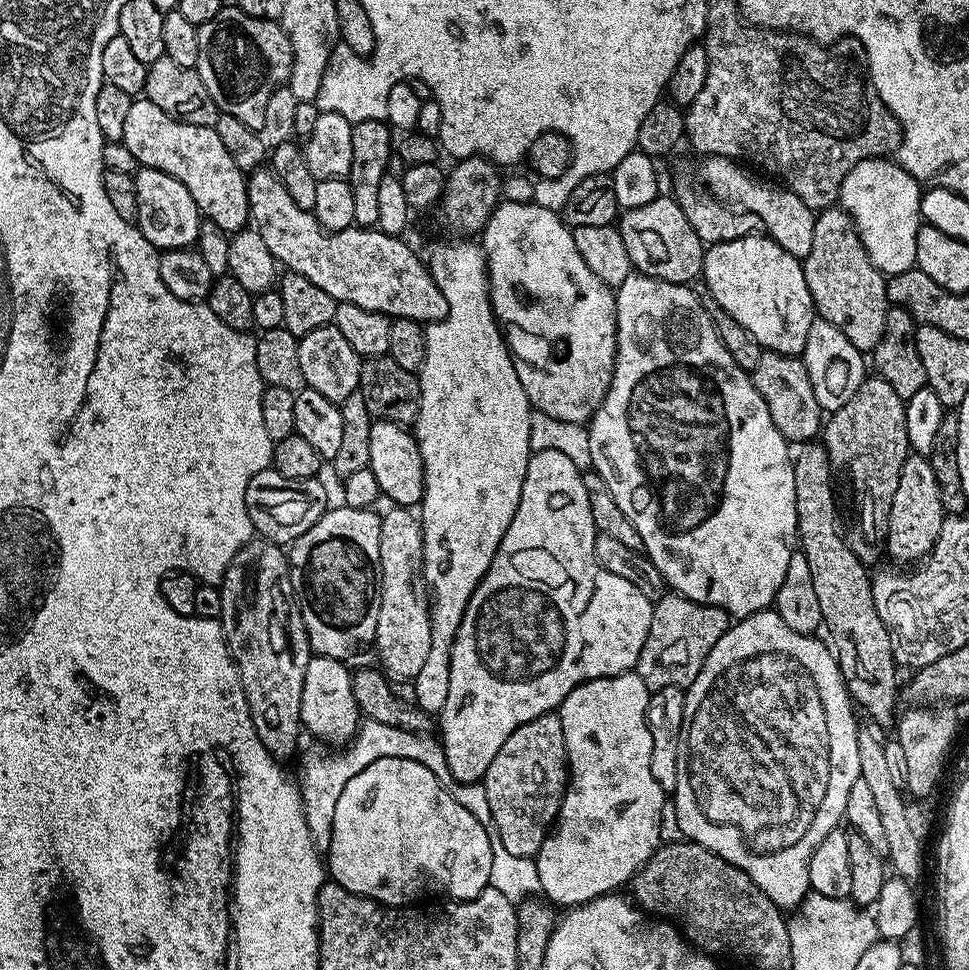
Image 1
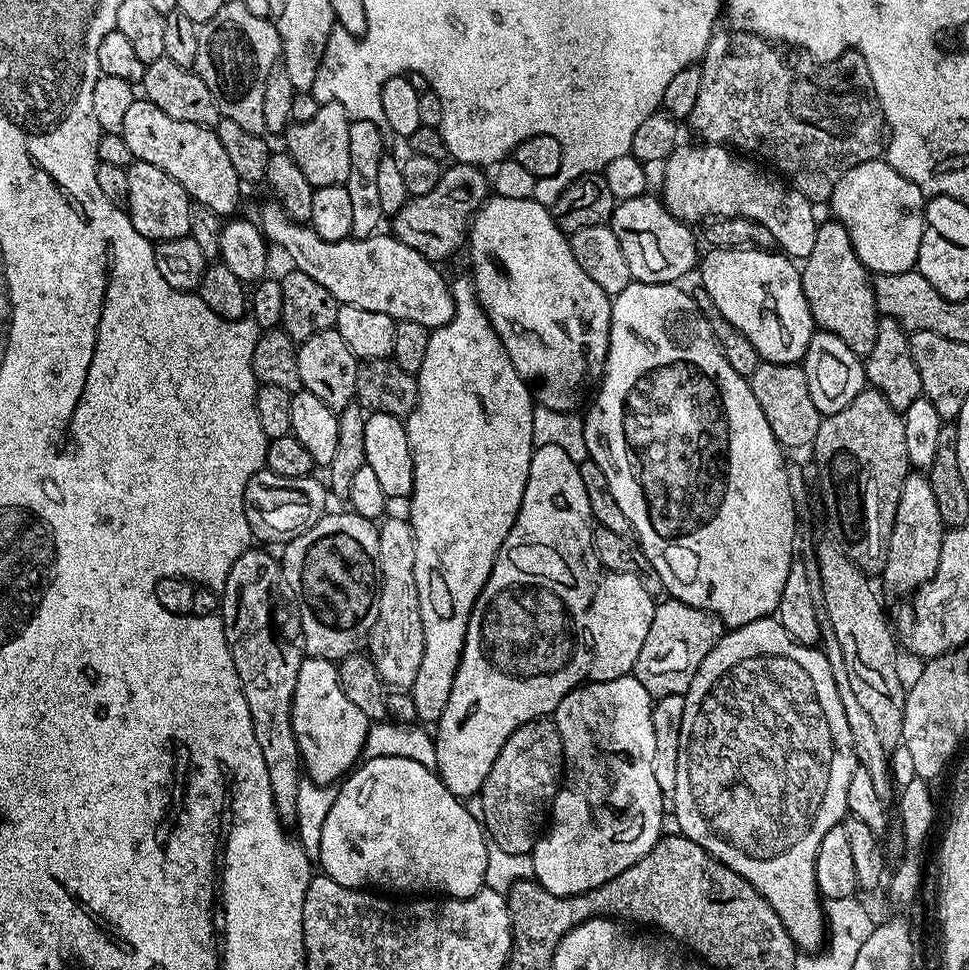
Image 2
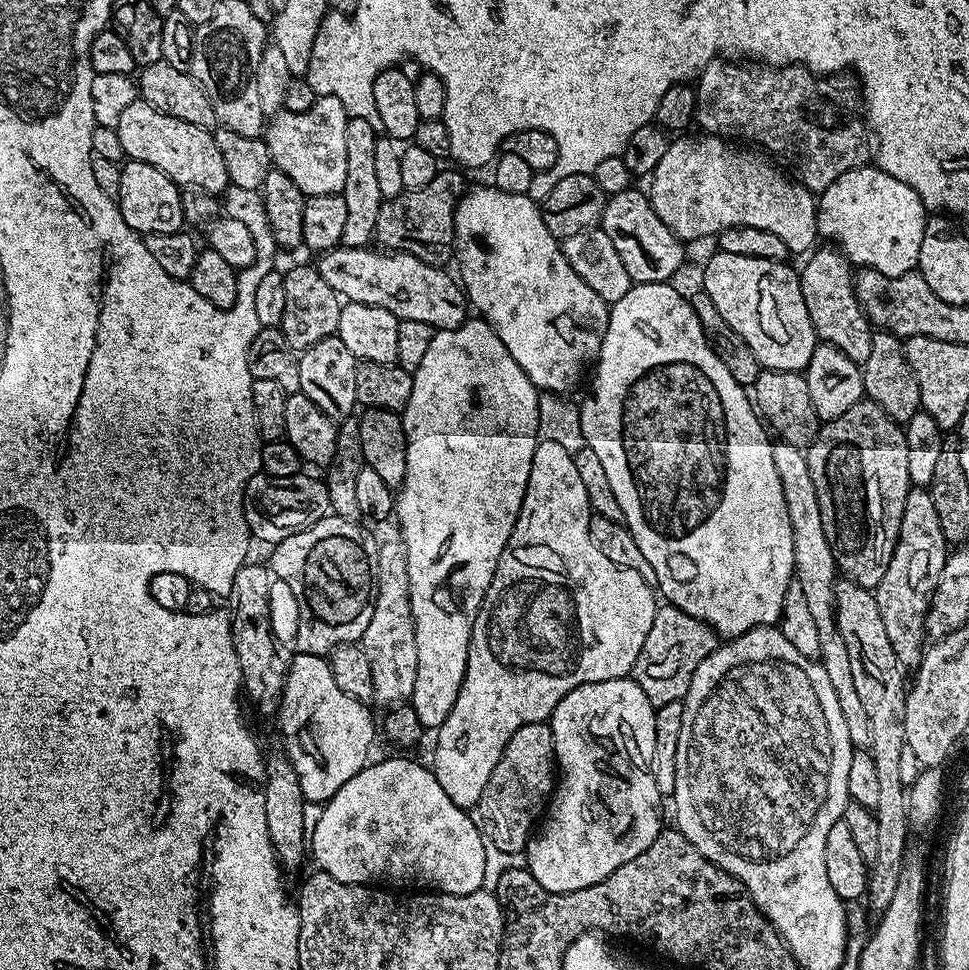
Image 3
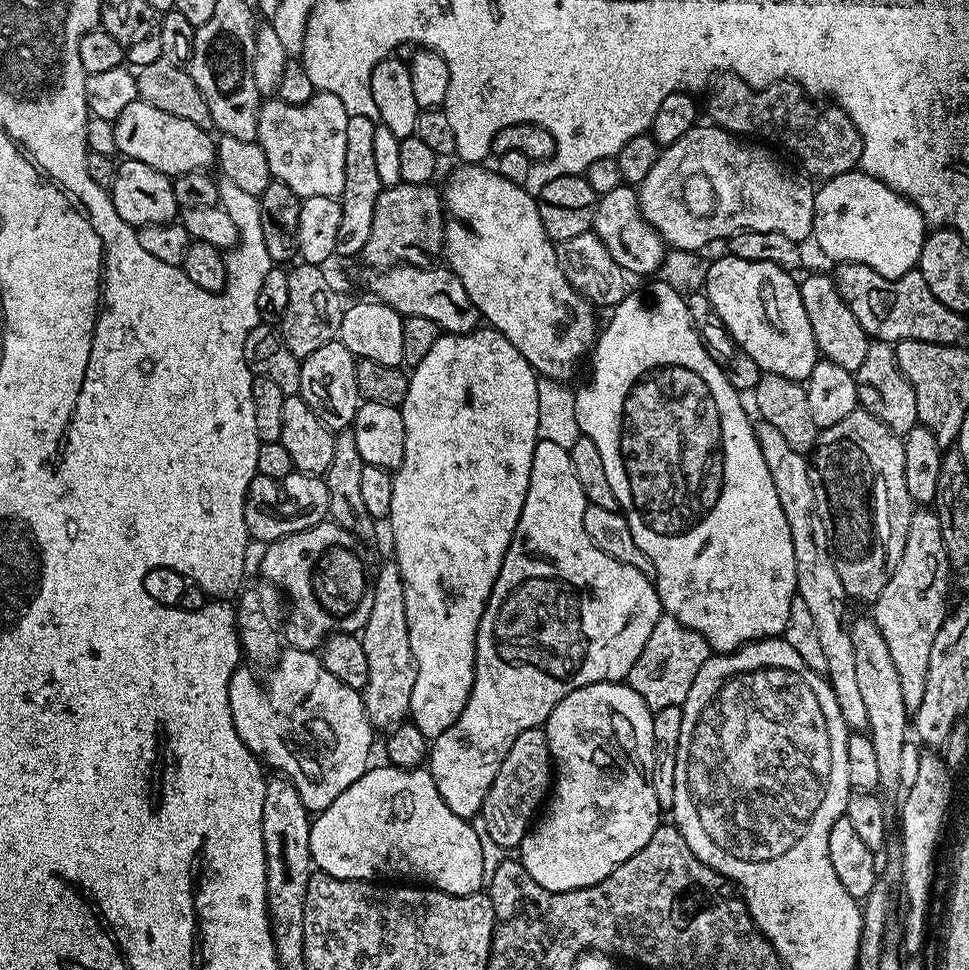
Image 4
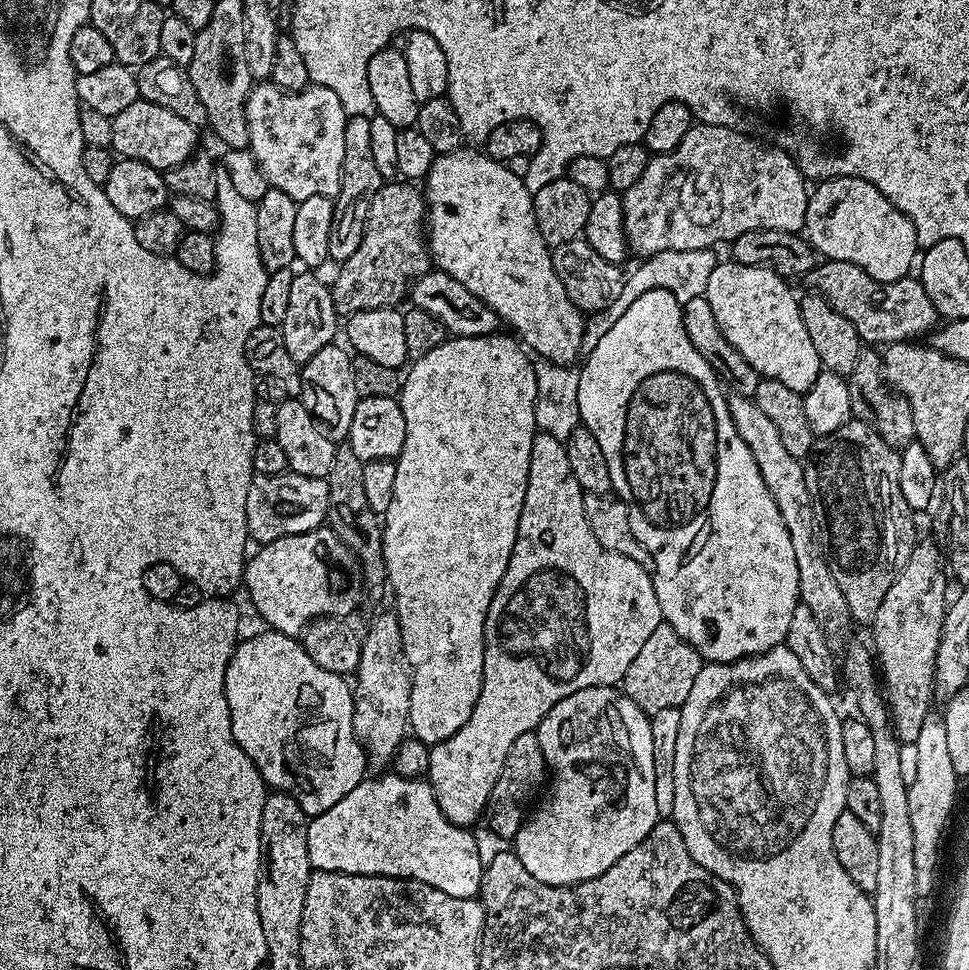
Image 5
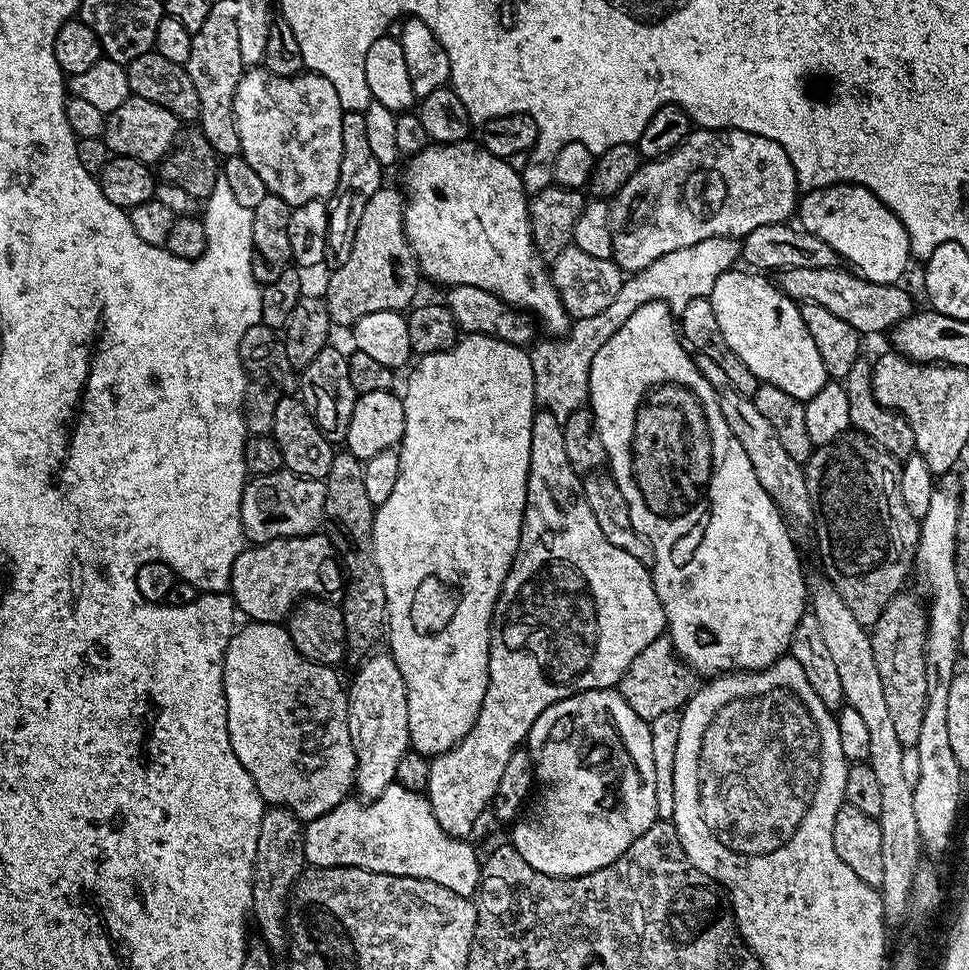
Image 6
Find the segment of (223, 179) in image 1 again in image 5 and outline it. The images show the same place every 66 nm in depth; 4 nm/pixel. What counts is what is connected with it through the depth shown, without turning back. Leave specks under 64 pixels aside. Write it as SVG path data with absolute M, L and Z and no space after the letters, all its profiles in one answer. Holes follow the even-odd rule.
M139 99L126 106L122 114L112 117L111 151L125 160L146 162L146 166L167 170L176 168L194 155L198 148L196 136L198 129L190 126L186 118L178 118L174 110L166 110L166 106Z

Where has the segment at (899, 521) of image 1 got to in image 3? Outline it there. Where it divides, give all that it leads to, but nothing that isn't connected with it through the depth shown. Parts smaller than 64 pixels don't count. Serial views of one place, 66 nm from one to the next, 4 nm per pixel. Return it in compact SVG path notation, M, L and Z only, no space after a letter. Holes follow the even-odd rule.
M913 487L902 510L894 558L890 558L890 566L886 566L886 574L882 574L882 582L878 582L874 589L878 614L882 614L882 622L886 625L887 637L897 655L897 662L905 669L919 668L924 656L928 605L932 602L932 594L938 586L938 578L942 578L949 555L950 545L942 534L931 491Z

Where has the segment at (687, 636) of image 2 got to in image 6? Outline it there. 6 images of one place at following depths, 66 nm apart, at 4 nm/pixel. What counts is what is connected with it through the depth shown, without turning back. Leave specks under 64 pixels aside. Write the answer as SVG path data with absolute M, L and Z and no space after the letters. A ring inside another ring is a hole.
M665 634L654 638L634 662L626 670L626 674L618 685L620 696L638 714L638 718L651 722L662 714L670 714L683 709L694 691L694 673L679 656L676 655L676 647L672 644L672 637Z

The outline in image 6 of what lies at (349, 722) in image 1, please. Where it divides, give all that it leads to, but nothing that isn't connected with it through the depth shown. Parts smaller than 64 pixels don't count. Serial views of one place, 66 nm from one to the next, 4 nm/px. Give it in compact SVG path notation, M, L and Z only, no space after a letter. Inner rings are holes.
M255 622L245 625L241 632L232 632L224 659L230 746L234 746L246 774L254 778L265 805L288 808L300 821L307 822L334 810L334 806L349 799L354 788L356 759L348 729L348 698L342 684L340 688L337 669L315 664L298 654L287 627Z

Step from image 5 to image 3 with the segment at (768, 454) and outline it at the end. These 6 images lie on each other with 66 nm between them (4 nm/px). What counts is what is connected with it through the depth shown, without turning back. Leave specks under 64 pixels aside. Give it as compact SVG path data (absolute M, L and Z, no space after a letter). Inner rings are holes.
M783 442L773 443L772 453L774 467L778 470L778 479L782 482L782 495L786 497L786 514L790 514L790 530L794 538L796 563L794 578L798 586L802 586L810 614L818 629L820 651L818 659L830 678L830 686L834 686L834 694L838 697L838 707L842 709L842 718L846 721L846 731L850 733L853 749L868 750L871 746L870 721L857 695L853 672L850 671L849 651L846 650L838 630L836 621L838 569L836 560L832 557L830 542L826 542L826 530L822 530L822 510L818 507L818 490L814 490L814 482L810 478L808 458L805 449Z

